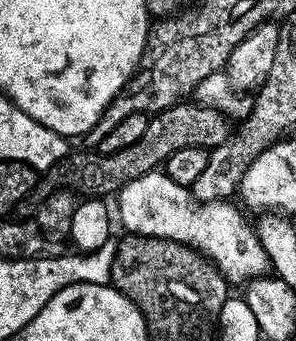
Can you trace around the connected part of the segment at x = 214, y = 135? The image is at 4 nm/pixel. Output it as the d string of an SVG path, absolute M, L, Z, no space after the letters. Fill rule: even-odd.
M178 102L174 106L158 111L152 117L151 127L147 130L147 134L143 134L143 138L139 138L139 142L135 146L127 146L121 153L121 176L146 176L147 173L154 171L158 166L164 165L166 158L171 154L175 154L175 150L183 150L186 146L195 146L212 150L225 143L231 135L230 122L227 116L220 113L219 110L203 109L192 102Z

